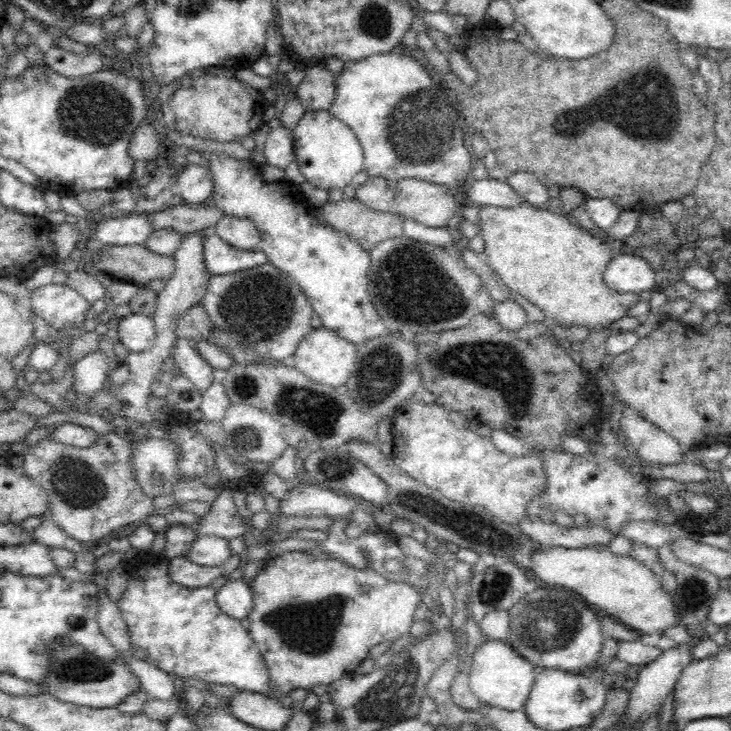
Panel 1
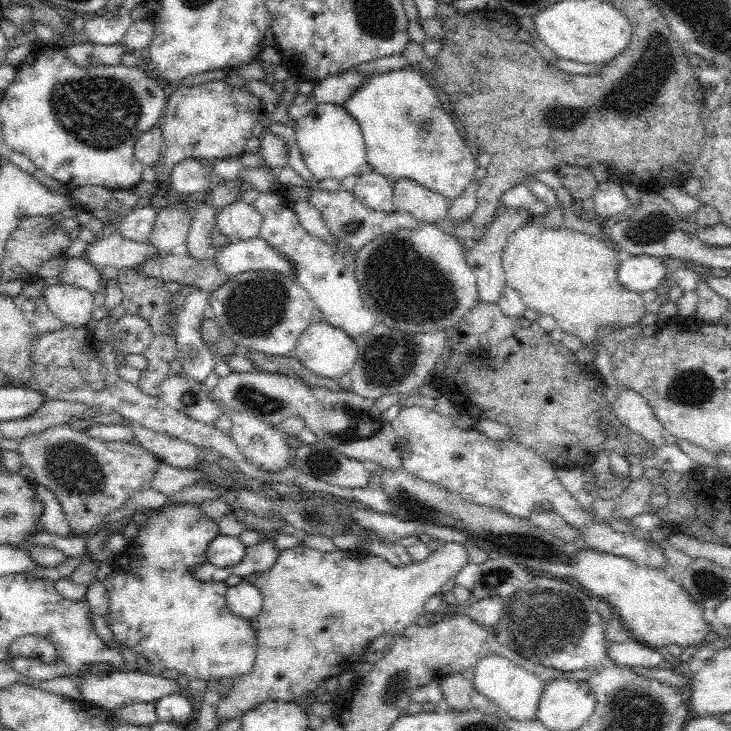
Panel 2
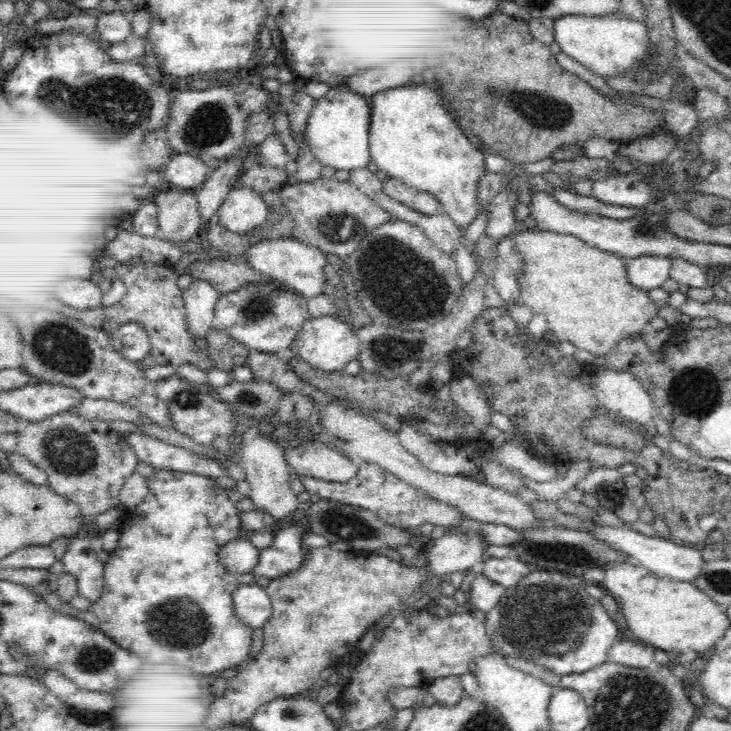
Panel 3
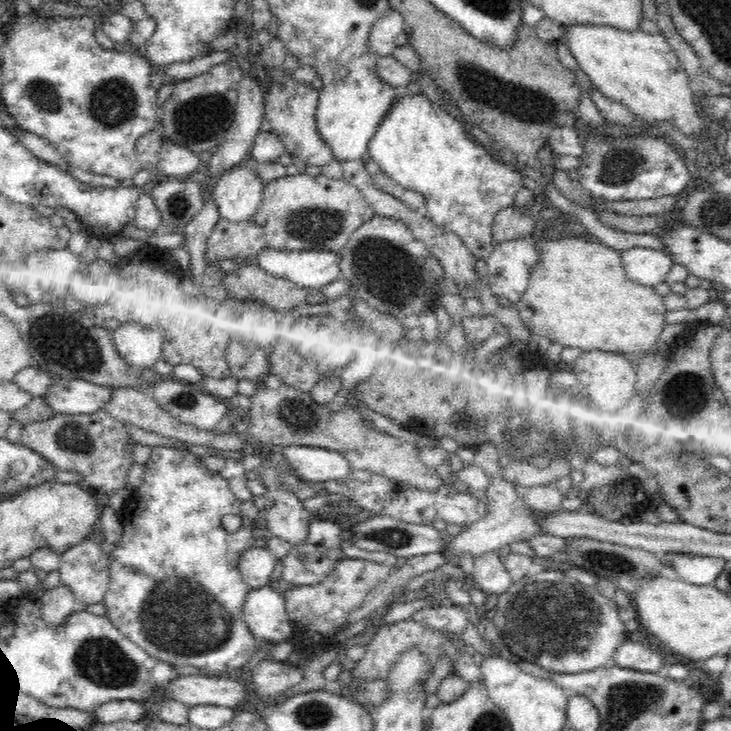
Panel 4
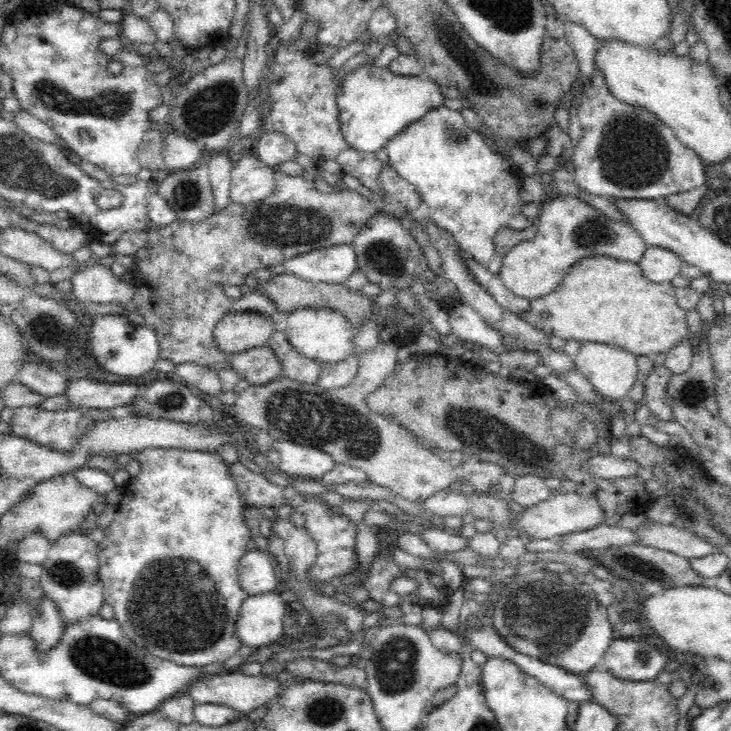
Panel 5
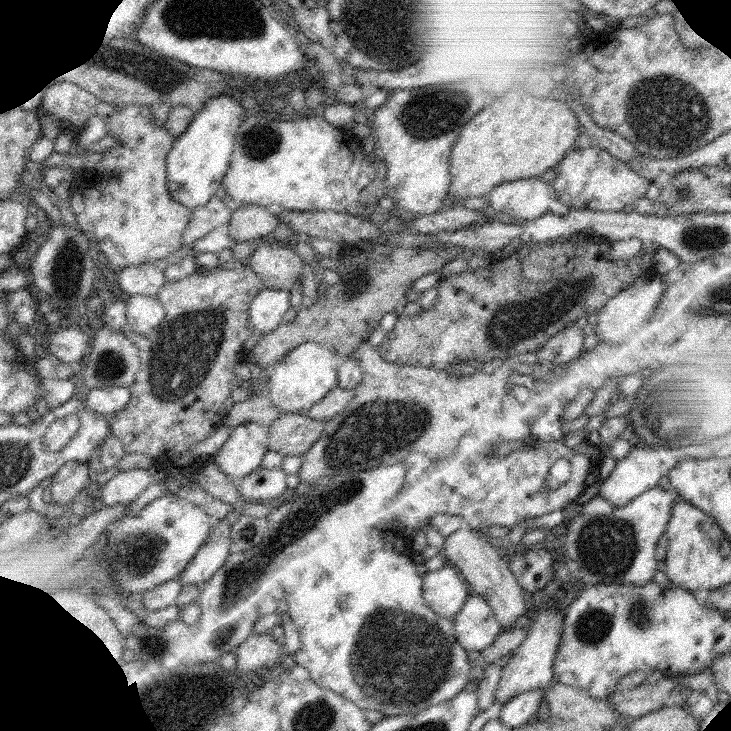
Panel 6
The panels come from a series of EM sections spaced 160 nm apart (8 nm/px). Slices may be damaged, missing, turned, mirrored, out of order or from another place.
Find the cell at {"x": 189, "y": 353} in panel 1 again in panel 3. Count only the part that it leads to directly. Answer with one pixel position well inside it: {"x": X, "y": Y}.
{"x": 200, "y": 300}

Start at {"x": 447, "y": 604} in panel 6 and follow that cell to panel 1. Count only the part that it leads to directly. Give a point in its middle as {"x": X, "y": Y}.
{"x": 213, "y": 551}

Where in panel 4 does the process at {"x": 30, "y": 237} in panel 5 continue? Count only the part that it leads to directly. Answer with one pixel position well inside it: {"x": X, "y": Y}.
{"x": 53, "y": 265}

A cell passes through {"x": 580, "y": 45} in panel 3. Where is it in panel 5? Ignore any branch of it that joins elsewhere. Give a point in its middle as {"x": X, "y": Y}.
{"x": 685, "y": 95}

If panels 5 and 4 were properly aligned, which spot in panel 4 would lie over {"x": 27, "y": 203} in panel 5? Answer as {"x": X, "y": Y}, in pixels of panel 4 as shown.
{"x": 21, "y": 202}

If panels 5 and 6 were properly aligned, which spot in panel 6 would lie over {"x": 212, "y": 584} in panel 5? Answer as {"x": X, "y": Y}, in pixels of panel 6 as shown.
{"x": 416, "y": 626}

